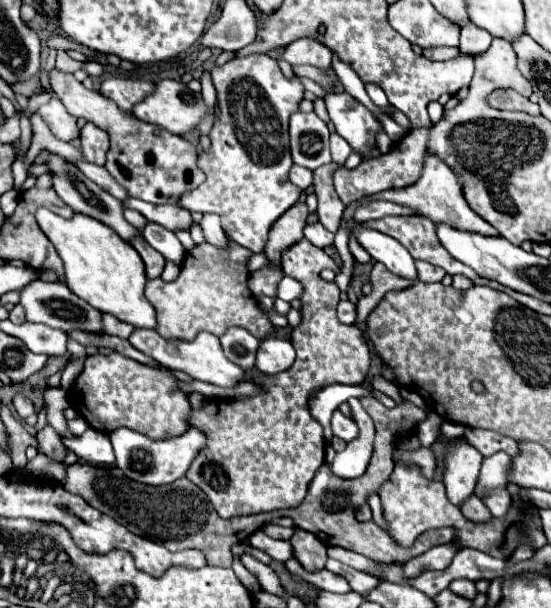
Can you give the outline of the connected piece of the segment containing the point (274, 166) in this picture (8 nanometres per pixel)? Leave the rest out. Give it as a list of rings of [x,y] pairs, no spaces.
[[[249,54],[245,58],[229,60],[223,66],[211,68],[211,78],[217,90],[217,102],[221,108],[221,116],[217,120],[217,126],[213,126],[209,138],[211,138],[211,150],[203,152],[197,160],[199,168],[205,172],[205,182],[185,192],[185,196],[179,196],[177,206],[193,212],[213,212],[221,216],[223,230],[235,240],[237,244],[253,250],[263,252],[267,244],[267,236],[271,230],[271,224],[289,210],[297,200],[301,190],[295,188],[289,180],[289,168],[293,164],[289,154],[289,116],[299,110],[299,102],[303,100],[303,86],[299,80],[287,80],[277,64],[267,54]]]

